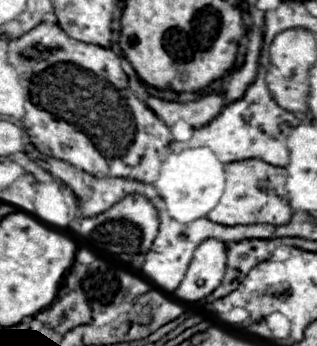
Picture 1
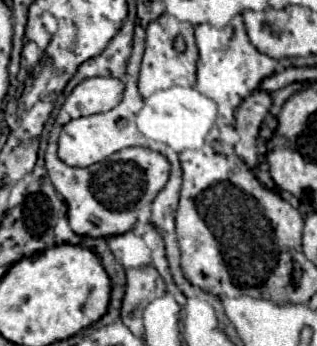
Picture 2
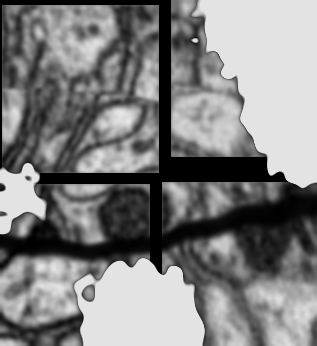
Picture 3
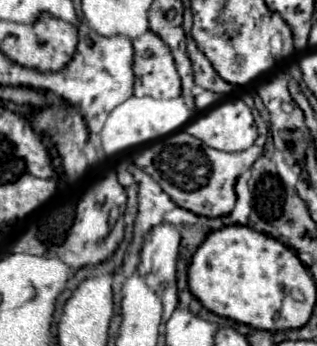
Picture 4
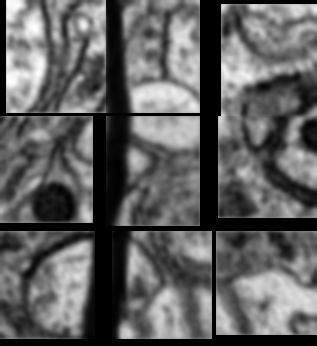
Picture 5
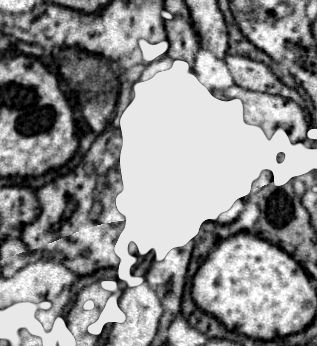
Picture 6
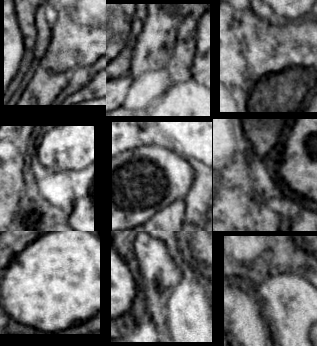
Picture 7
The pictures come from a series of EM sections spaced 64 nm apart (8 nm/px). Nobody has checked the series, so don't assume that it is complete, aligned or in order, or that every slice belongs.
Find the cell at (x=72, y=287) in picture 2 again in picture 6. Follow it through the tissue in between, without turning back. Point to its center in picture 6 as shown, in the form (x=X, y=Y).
(x=253, y=288)

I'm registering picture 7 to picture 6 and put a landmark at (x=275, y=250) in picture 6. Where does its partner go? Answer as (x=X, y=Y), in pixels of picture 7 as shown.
(x=40, y=241)

